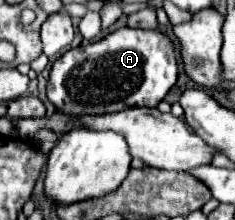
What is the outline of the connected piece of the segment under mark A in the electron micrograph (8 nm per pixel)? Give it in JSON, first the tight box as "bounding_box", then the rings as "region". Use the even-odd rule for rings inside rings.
{"bounding_box":[48,28,178,114],"region":[[[120,28],[98,42],[62,54],[48,80],[48,100],[64,114],[106,114],[134,106],[156,108],[178,80],[174,44],[160,30]]]}

